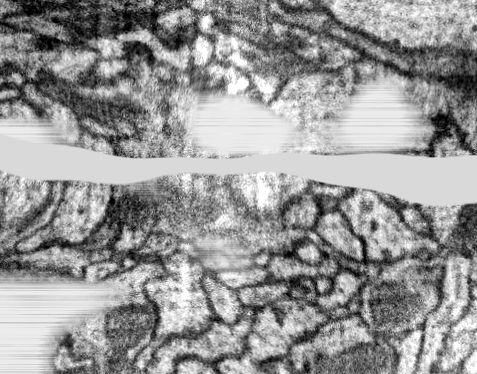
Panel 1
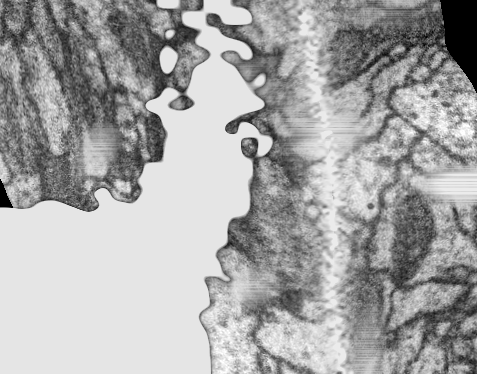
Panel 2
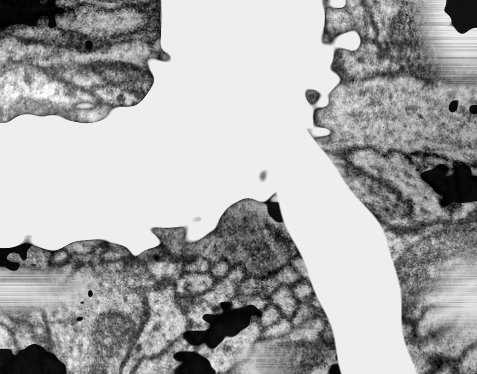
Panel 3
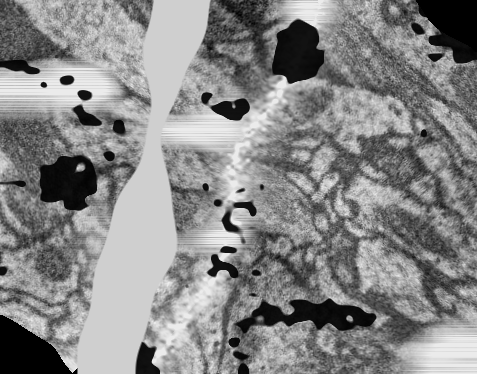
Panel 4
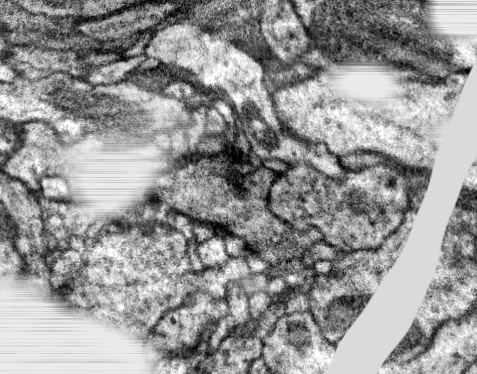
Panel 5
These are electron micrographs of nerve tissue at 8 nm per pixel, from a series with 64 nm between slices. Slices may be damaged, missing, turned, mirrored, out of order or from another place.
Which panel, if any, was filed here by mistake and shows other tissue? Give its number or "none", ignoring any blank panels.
none

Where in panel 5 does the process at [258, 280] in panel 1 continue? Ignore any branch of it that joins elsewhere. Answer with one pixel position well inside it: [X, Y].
[212, 253]

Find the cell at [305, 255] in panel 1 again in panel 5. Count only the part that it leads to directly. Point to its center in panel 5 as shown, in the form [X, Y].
[363, 288]

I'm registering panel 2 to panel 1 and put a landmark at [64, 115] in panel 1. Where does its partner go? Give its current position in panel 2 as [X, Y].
[155, 35]

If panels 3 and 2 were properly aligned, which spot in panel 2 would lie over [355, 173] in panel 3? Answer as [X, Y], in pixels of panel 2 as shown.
[268, 288]

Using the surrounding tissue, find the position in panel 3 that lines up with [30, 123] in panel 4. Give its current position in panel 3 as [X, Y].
[456, 241]

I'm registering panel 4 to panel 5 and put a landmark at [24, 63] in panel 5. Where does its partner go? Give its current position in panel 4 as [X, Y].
[474, 227]

